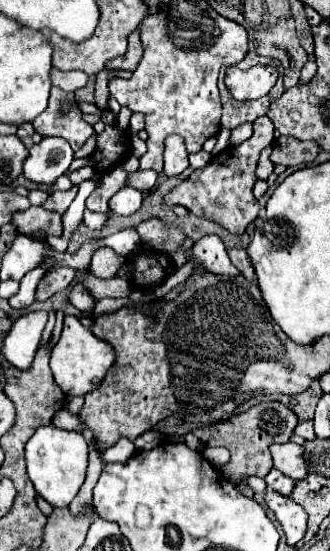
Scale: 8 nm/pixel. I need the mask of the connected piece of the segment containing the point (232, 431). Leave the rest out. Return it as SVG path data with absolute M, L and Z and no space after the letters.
M266 401L214 427L210 425L204 429L196 429L194 435L208 447L226 447L232 453L230 463L224 467L224 477L236 487L240 487L242 479L250 475L258 475L258 477L268 475L268 471L272 469L272 457L270 457L268 447L272 443L286 443L296 425L298 425L298 417L292 409L288 409L280 401Z

